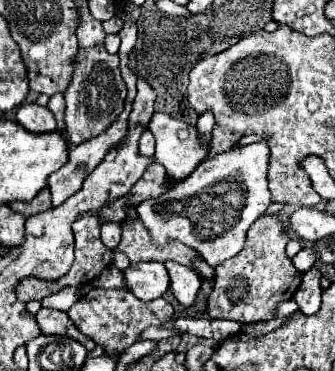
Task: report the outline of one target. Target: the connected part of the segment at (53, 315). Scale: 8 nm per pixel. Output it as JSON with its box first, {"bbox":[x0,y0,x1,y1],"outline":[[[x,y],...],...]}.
{"bbox":[37,309,95,351],"outline":[[[41,309],[37,315],[37,323],[41,327],[41,331],[45,335],[65,335],[71,337],[75,341],[79,341],[87,351],[91,351],[95,347],[95,343],[89,337],[83,337],[75,325],[71,323],[71,319],[67,317],[65,311],[57,311],[57,309]]]}

